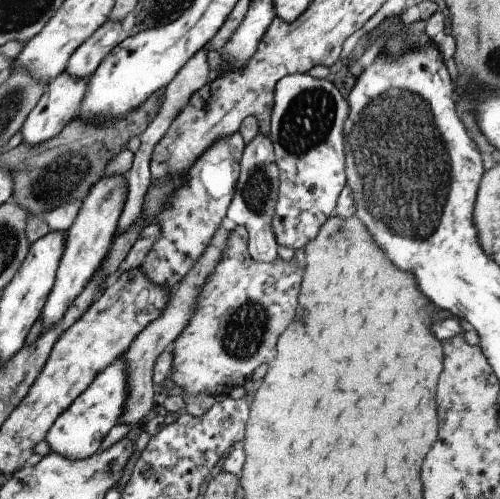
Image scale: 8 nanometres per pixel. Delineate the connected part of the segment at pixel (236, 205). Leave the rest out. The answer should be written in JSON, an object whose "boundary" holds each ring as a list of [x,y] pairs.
{"boundary":[[[258,134],[249,143],[244,145],[239,159],[240,173],[236,182],[235,193],[227,205],[226,217],[235,223],[235,226],[245,227],[248,234],[248,253],[254,261],[269,262],[279,258],[277,243],[271,229],[273,209],[277,203],[279,189],[279,171],[275,164],[275,157],[271,141],[265,135]]]}

